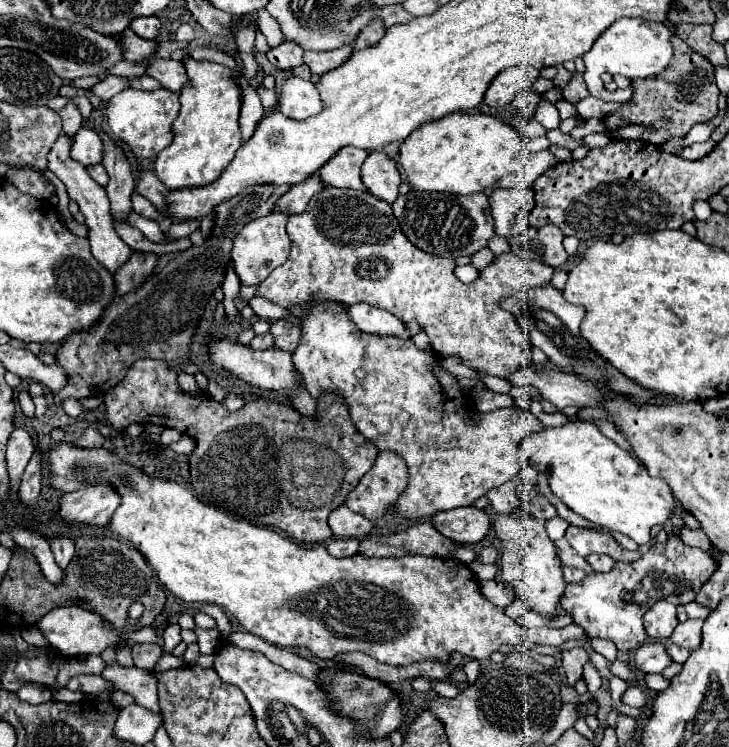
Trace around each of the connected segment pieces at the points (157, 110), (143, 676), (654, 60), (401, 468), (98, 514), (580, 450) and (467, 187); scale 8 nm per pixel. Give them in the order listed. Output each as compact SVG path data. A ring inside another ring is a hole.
M124 89L118 95L114 95L106 107L108 125L116 139L130 145L134 155L138 159L152 159L156 153L170 145L172 133L170 127L176 121L180 111L178 93L168 89L156 89L156 91L138 91L138 89Z
M112 649L104 651L102 659L108 663L108 667L102 671L102 675L114 681L114 685L120 685L120 689L124 689L126 693L130 693L138 705L152 709L152 713L160 715L158 693L156 693L156 673L148 669L138 669L138 667L132 667L132 669L118 667L114 663L114 655L116 653Z
M618 19L616 23L612 23L612 27L608 27L598 41L594 43L594 47L588 51L588 55L584 55L585 72L584 81L587 90L592 97L602 99L606 102L615 100L615 95L604 87L601 80L602 73L620 73L628 79L646 79L646 77L656 77L660 75L672 55L672 43L670 43L670 29L668 25L660 25L660 23L652 23L652 21L644 21L644 19Z
M380 451L372 469L348 495L346 505L368 519L378 519L398 499L406 481L408 473L404 461L394 451Z
M90 483L60 501L60 515L86 525L106 525L120 505L120 493L110 483Z
M576 421L562 427L546 427L522 441L518 451L524 463L532 463L536 471L548 475L552 493L574 513L628 535L638 545L650 543L650 529L666 523L676 513L676 499L666 481L650 477L648 469L630 451L610 441L594 423Z
M450 113L412 131L400 147L400 165L408 183L420 191L472 195L494 187L506 175L518 175L526 159L526 139L510 125L484 113Z

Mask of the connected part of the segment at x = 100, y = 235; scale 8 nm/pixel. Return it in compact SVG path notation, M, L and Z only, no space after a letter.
M60 133L60 139L52 145L50 153L48 153L48 169L66 185L66 191L68 191L68 197L72 201L78 203L80 207L80 213L84 215L86 219L86 227L88 227L88 241L90 241L90 249L92 249L92 255L98 263L104 265L104 269L108 273L116 273L128 259L130 259L130 253L132 249L118 237L116 229L114 229L114 221L110 217L110 199L106 195L106 189L100 187L86 171L86 167L82 163L76 163L72 157L70 157L70 145L72 145L72 139L68 139L64 133Z

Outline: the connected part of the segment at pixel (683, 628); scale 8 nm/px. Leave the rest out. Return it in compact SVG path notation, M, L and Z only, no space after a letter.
M688 619L684 623L678 623L674 633L670 635L672 643L682 645L688 651L696 651L696 647L700 647L700 639L702 639L702 623L704 621L700 621L700 619Z

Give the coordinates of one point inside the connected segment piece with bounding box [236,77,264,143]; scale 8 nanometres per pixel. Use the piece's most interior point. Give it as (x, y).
(251, 113)

